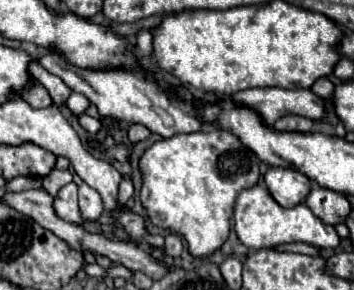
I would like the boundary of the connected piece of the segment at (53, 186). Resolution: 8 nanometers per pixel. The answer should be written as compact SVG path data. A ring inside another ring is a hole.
M54 168L54 170L44 178L44 190L46 190L48 194L56 196L58 190L60 190L62 186L66 186L70 180L72 180L72 174L70 174L68 170L56 170L56 168Z

